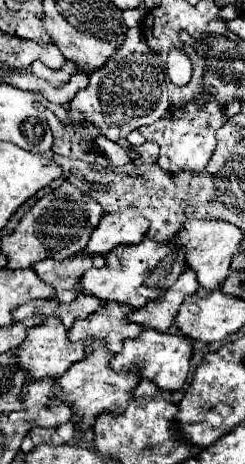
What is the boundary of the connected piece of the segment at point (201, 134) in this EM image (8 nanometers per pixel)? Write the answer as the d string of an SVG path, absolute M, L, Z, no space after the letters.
M203 93L203 101L189 101L183 107L171 107L167 111L165 117L161 117L159 121L155 121L153 125L141 127L141 135L149 141L157 141L157 145L161 147L159 153L159 167L163 167L165 171L179 171L179 169L205 169L217 139L215 139L215 131L225 125L229 119L225 117L225 107L211 95L211 93Z

